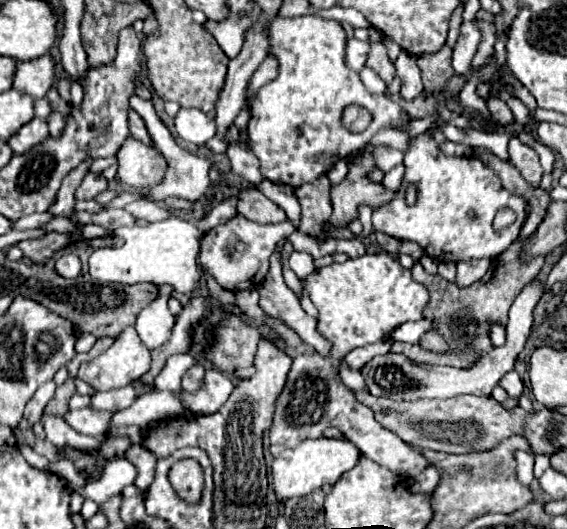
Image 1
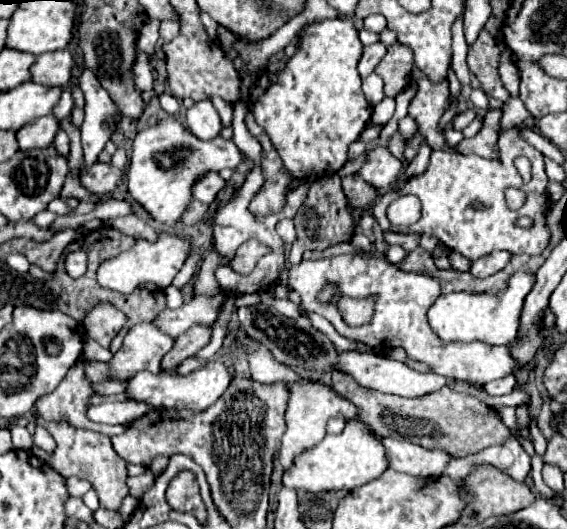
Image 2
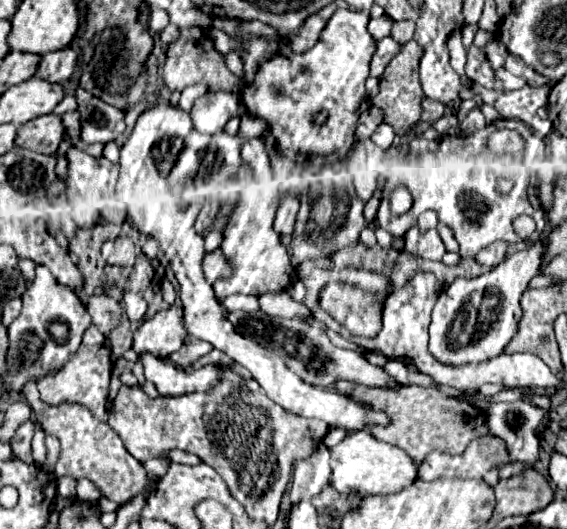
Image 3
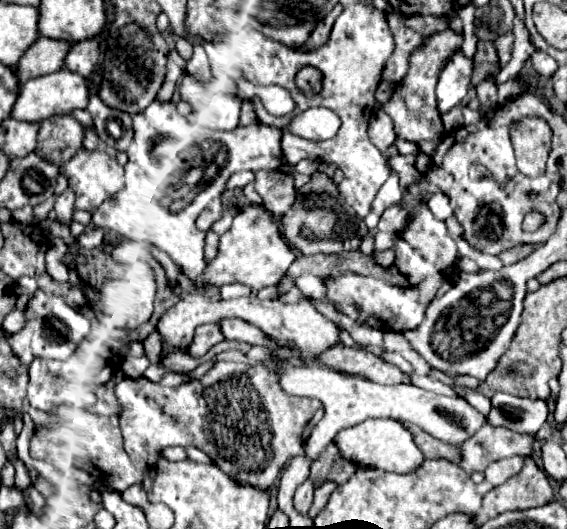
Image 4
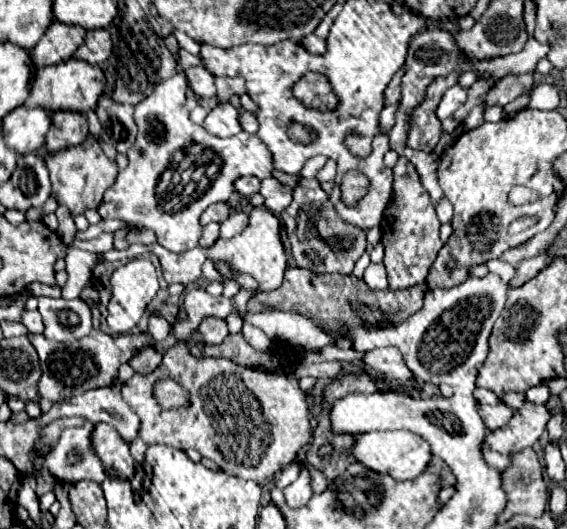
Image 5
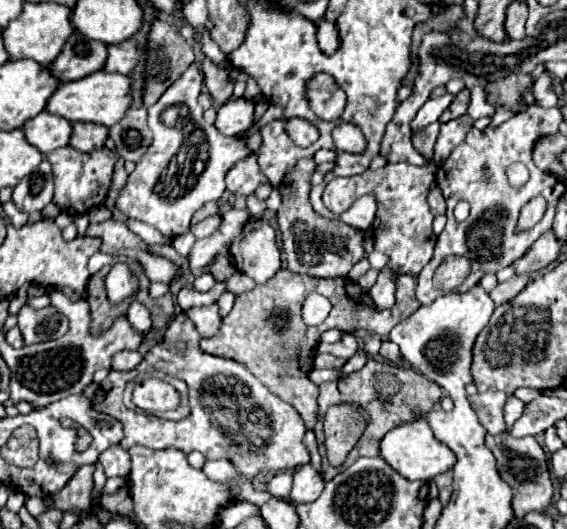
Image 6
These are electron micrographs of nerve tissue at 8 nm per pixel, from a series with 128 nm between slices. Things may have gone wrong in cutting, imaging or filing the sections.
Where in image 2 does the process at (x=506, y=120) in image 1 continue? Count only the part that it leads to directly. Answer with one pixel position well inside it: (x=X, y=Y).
(x=485, y=145)

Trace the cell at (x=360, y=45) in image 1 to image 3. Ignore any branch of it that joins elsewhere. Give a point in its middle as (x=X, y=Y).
(x=385, y=51)

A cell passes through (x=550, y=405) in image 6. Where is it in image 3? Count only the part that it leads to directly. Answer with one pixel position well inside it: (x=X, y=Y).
(x=480, y=456)

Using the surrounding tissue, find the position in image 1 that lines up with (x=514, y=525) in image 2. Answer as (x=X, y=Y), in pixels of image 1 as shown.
(x=523, y=519)

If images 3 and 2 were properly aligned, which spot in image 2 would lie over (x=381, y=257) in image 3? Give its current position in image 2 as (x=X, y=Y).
(x=378, y=262)

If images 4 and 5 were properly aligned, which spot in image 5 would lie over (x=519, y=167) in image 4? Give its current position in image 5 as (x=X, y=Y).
(x=516, y=171)

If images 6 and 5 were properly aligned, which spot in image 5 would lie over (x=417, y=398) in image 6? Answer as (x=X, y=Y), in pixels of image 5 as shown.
(x=411, y=398)

